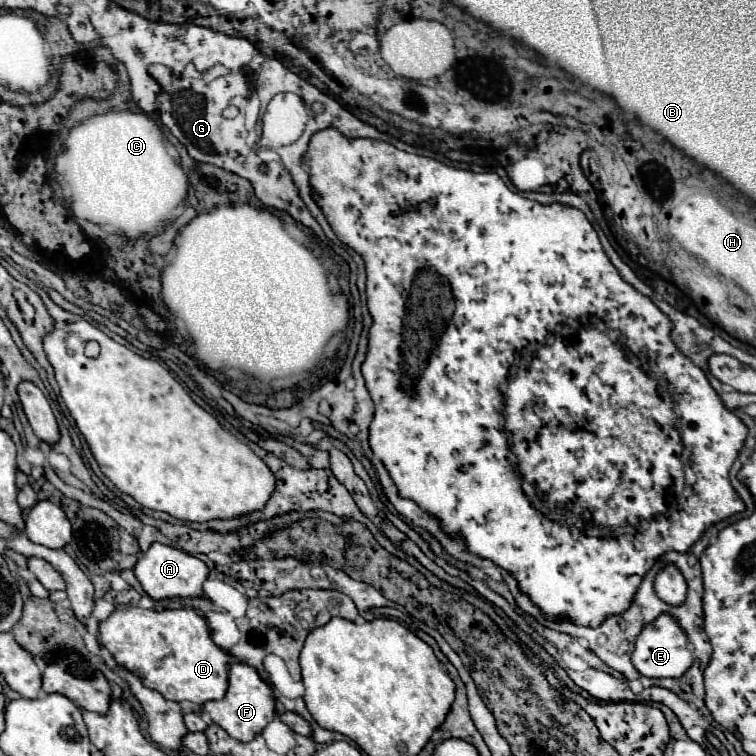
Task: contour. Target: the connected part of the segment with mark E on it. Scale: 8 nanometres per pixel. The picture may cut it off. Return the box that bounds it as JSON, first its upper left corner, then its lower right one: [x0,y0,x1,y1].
[632,614,694,678]

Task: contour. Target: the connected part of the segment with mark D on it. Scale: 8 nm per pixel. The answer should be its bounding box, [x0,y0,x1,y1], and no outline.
[98,606,234,704]

